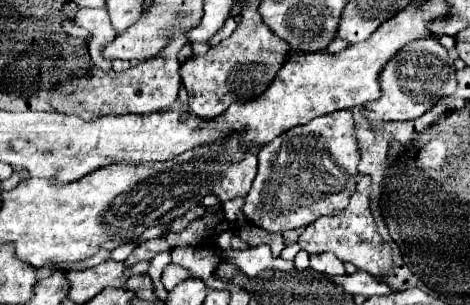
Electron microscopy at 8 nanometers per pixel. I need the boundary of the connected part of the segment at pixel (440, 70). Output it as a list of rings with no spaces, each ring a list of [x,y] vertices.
[[[422,38],[416,42],[408,42],[404,48],[400,48],[382,68],[378,82],[382,96],[374,102],[364,104],[364,116],[374,122],[414,120],[428,112],[440,98],[454,94],[454,62],[436,38]]]

